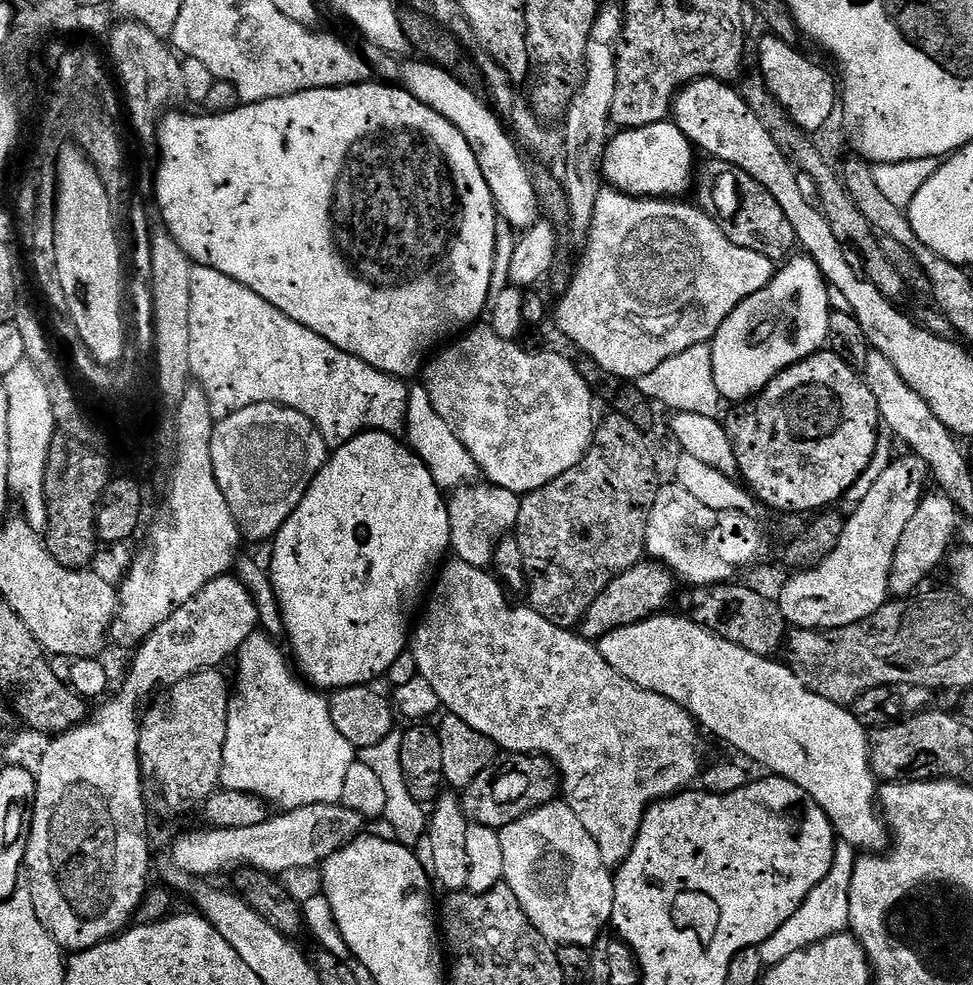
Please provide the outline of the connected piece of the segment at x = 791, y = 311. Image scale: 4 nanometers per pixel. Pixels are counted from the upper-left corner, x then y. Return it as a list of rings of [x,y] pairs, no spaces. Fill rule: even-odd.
[[[807,254],[798,256],[789,259],[773,276],[771,282],[762,290],[758,290],[758,294],[743,300],[730,314],[730,318],[722,322],[722,326],[716,331],[716,337],[710,342],[714,358],[714,384],[718,386],[721,401],[743,402],[752,399],[778,373],[785,372],[799,360],[814,355],[827,345],[830,285]]]

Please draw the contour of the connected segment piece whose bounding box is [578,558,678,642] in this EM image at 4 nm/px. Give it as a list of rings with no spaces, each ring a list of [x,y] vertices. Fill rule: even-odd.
[[[651,558],[641,560],[630,570],[618,574],[618,578],[611,580],[606,590],[602,590],[598,598],[594,598],[590,610],[586,610],[586,614],[580,620],[579,635],[585,640],[598,642],[603,636],[622,626],[634,626],[638,622],[663,613],[667,609],[664,607],[671,602],[672,595],[676,592],[676,584],[678,585],[677,577],[672,575],[669,568]]]

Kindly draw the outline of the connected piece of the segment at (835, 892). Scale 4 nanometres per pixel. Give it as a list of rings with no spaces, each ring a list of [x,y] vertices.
[[[843,842],[837,843],[830,874],[826,874],[826,878],[822,882],[818,882],[818,886],[814,886],[814,890],[810,890],[806,902],[802,902],[800,909],[777,932],[770,934],[770,938],[766,938],[766,942],[760,944],[759,950],[765,966],[782,962],[782,958],[795,952],[802,952],[826,938],[837,936],[839,932],[848,928],[850,880],[854,878],[854,866],[857,859],[857,849],[851,848],[849,844]]]

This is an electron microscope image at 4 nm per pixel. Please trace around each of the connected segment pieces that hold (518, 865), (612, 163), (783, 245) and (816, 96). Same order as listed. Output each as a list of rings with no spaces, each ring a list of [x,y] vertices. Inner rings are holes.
[[[563,802],[543,804],[520,820],[510,822],[510,826],[499,829],[499,833],[502,859],[506,862],[503,883],[514,890],[514,898],[518,898],[532,925],[556,946],[577,944],[588,948],[595,945],[601,939],[600,931],[612,922],[616,881],[613,869],[608,868],[606,862],[602,862],[602,854],[598,854],[598,842],[586,834],[586,826],[578,822],[574,810]]]
[[[671,119],[663,120],[657,124],[650,126],[642,126],[641,128],[629,128],[627,130],[620,130],[615,133],[608,141],[608,149],[604,155],[604,171],[602,173],[603,179],[607,181],[611,187],[615,188],[617,192],[624,192],[627,196],[642,196],[645,198],[684,198],[688,191],[693,191],[694,177],[698,172],[698,163],[696,164],[696,156],[698,157],[697,149],[686,138],[686,134],[682,134],[682,130]]]
[[[709,159],[707,163],[698,172],[699,207],[714,217],[722,234],[726,234],[734,246],[754,250],[754,254],[762,254],[773,262],[787,261],[793,255],[792,248],[797,247],[796,235],[786,214],[782,214],[782,206],[774,202],[774,194],[770,194],[762,182],[754,182],[750,174],[726,162]]]
[[[765,35],[760,44],[759,75],[764,77],[766,86],[774,98],[790,114],[790,118],[803,132],[815,134],[831,116],[838,112],[838,82],[820,64],[815,64],[808,56],[799,52],[796,44],[782,42],[782,38]],[[837,84],[837,88],[836,88]]]

